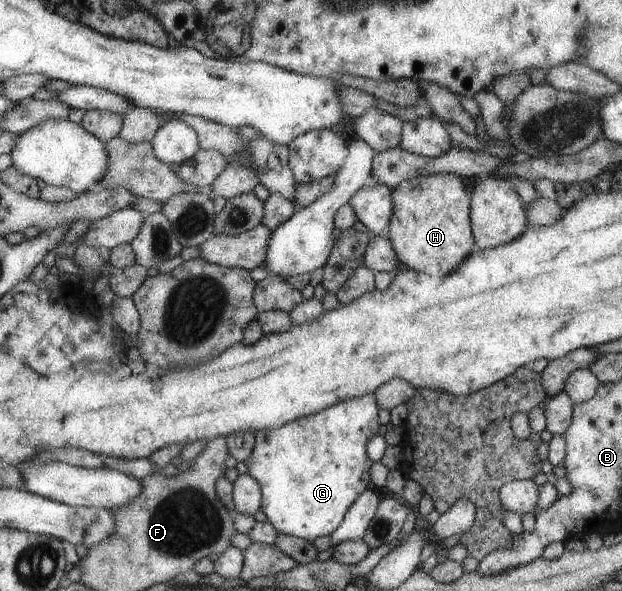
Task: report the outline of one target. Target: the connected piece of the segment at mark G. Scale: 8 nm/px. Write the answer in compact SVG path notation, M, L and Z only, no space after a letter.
M371 392L281 428L254 432L255 448L245 464L260 484L261 510L278 533L313 541L339 528L351 504L371 482L366 450L369 439L378 435L379 407Z

